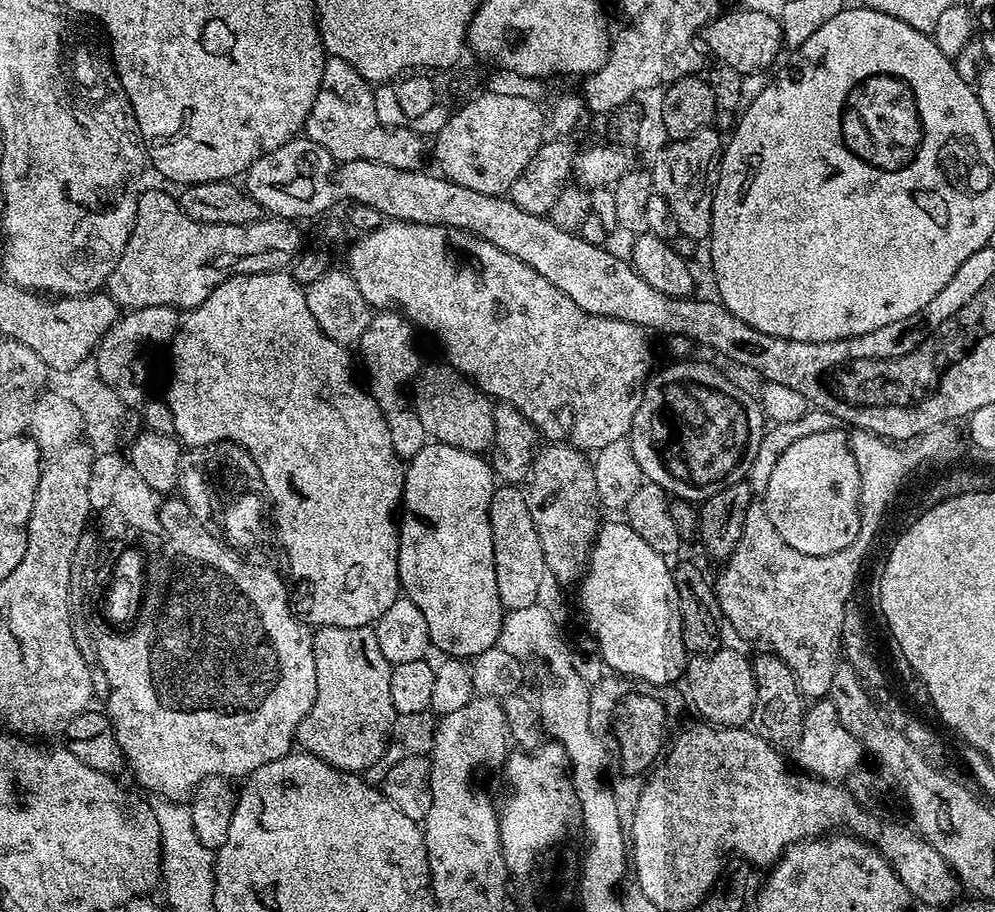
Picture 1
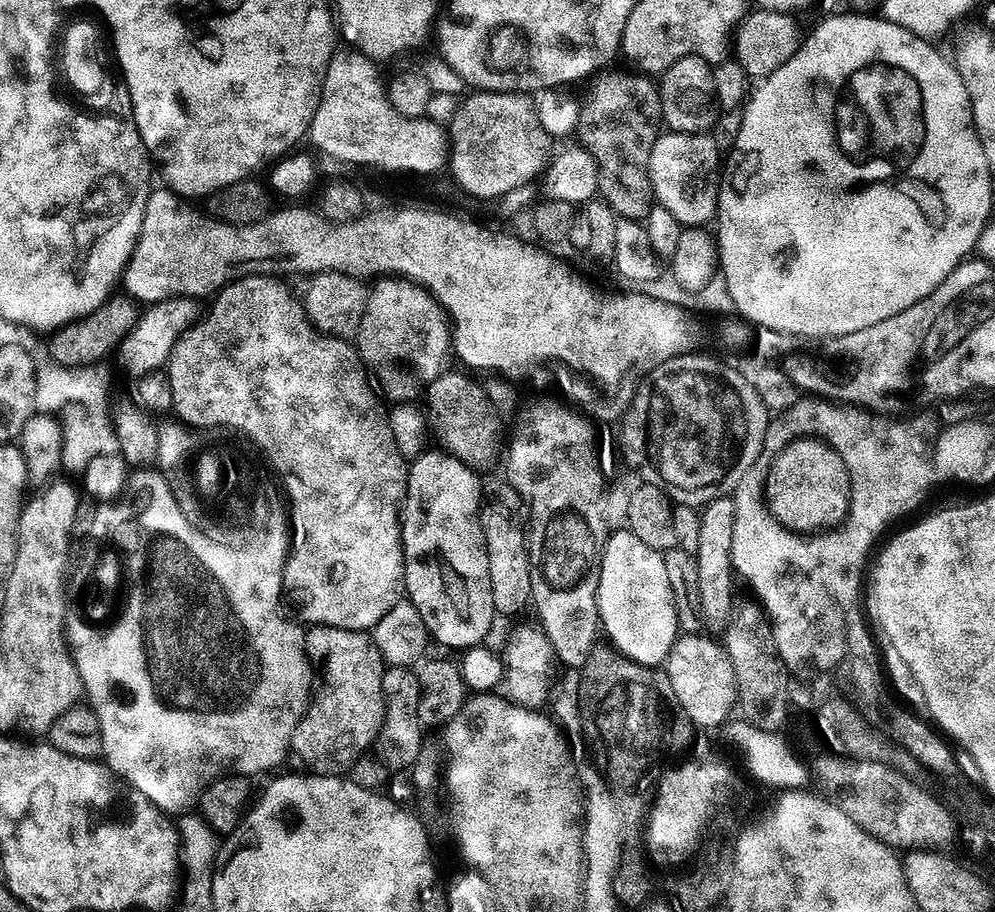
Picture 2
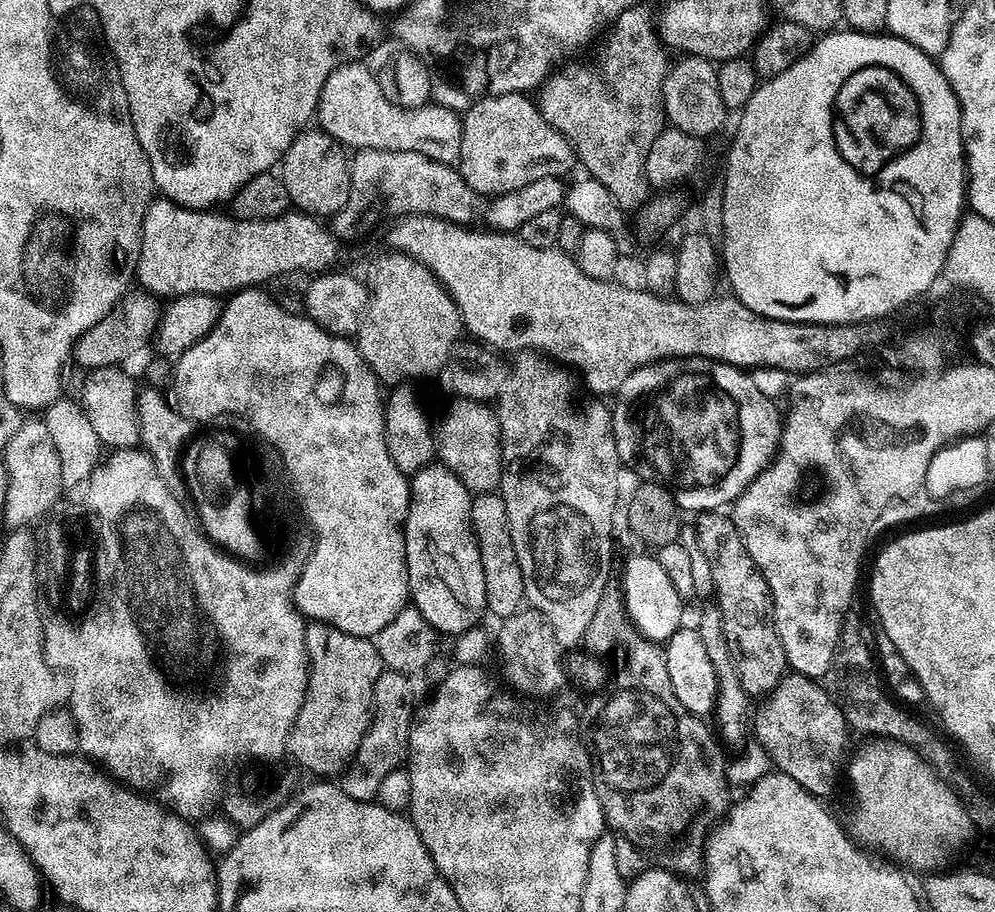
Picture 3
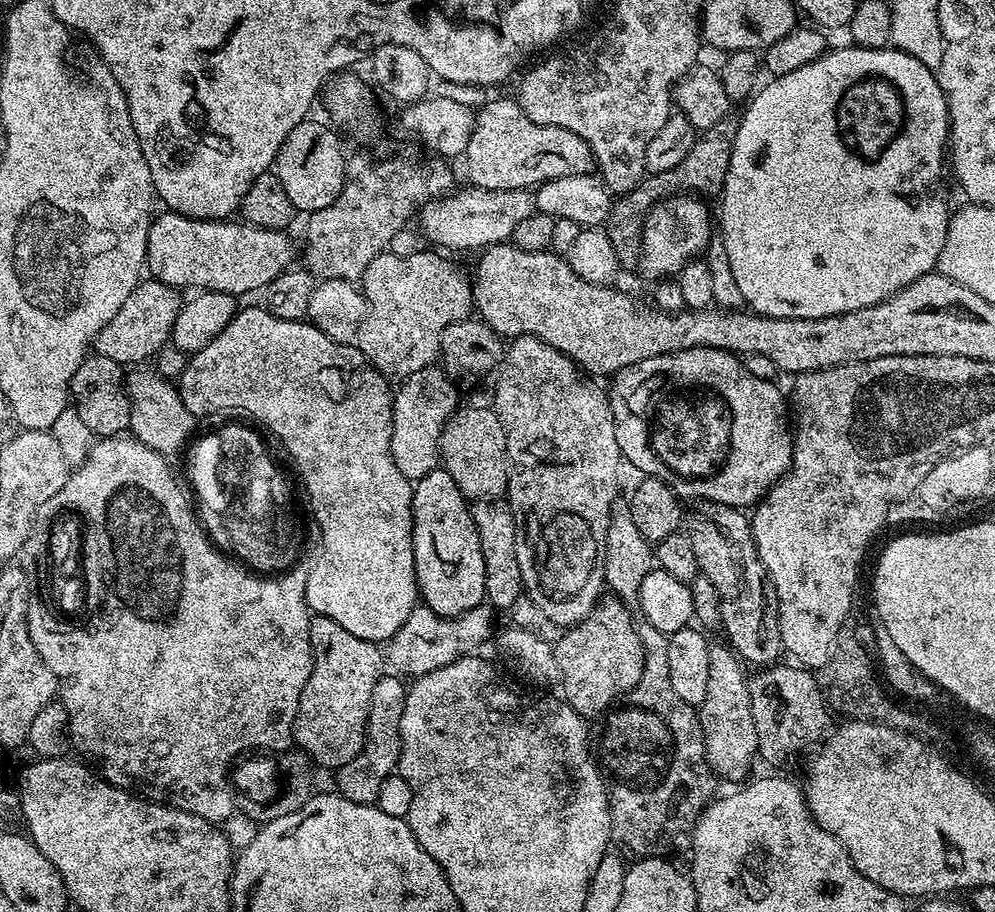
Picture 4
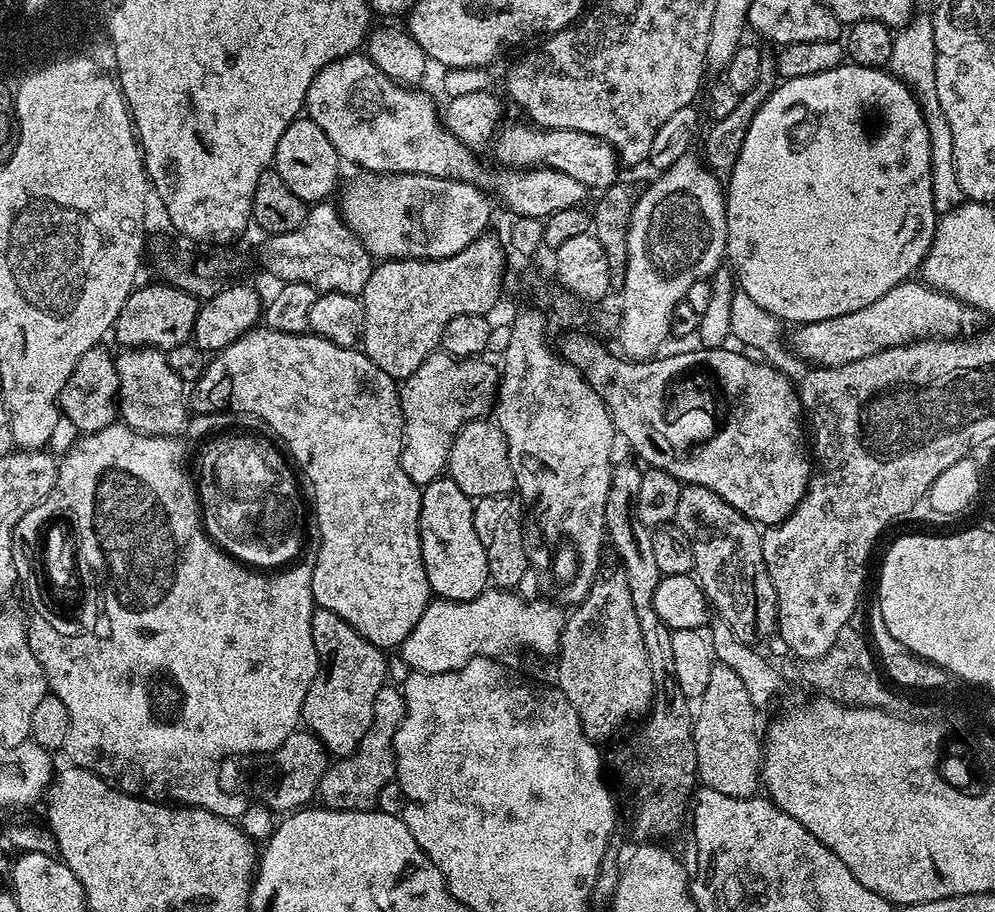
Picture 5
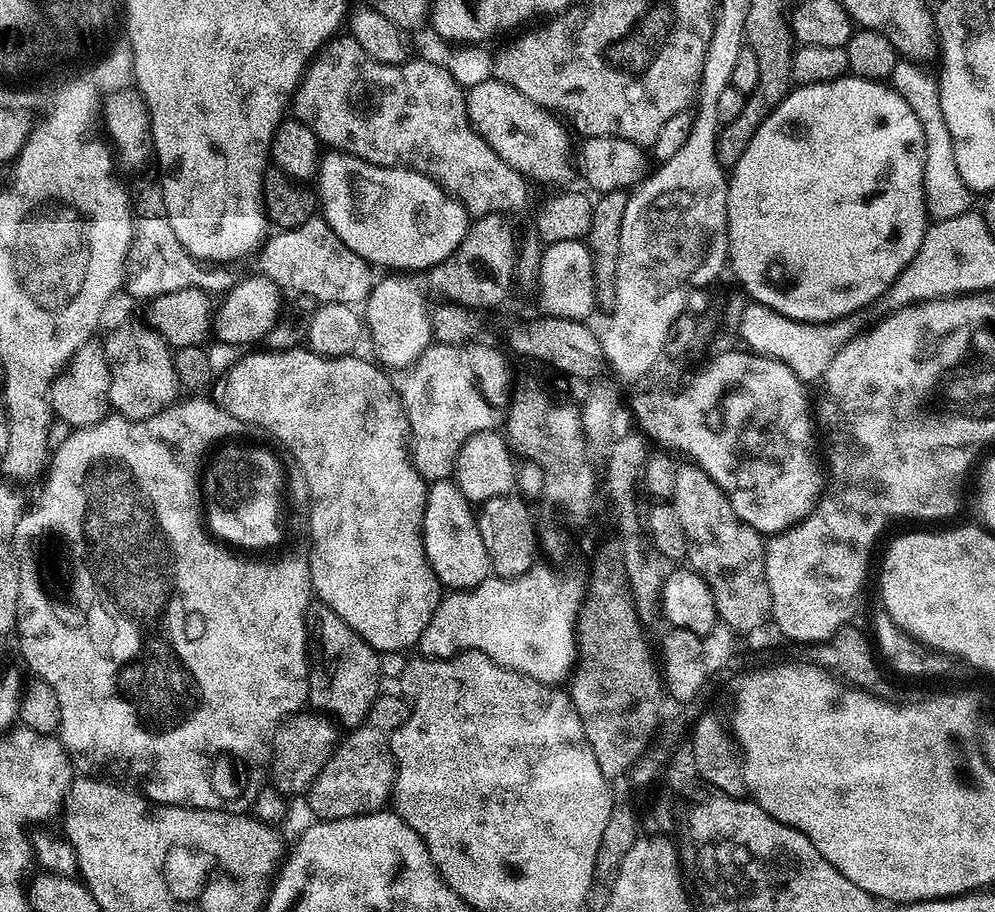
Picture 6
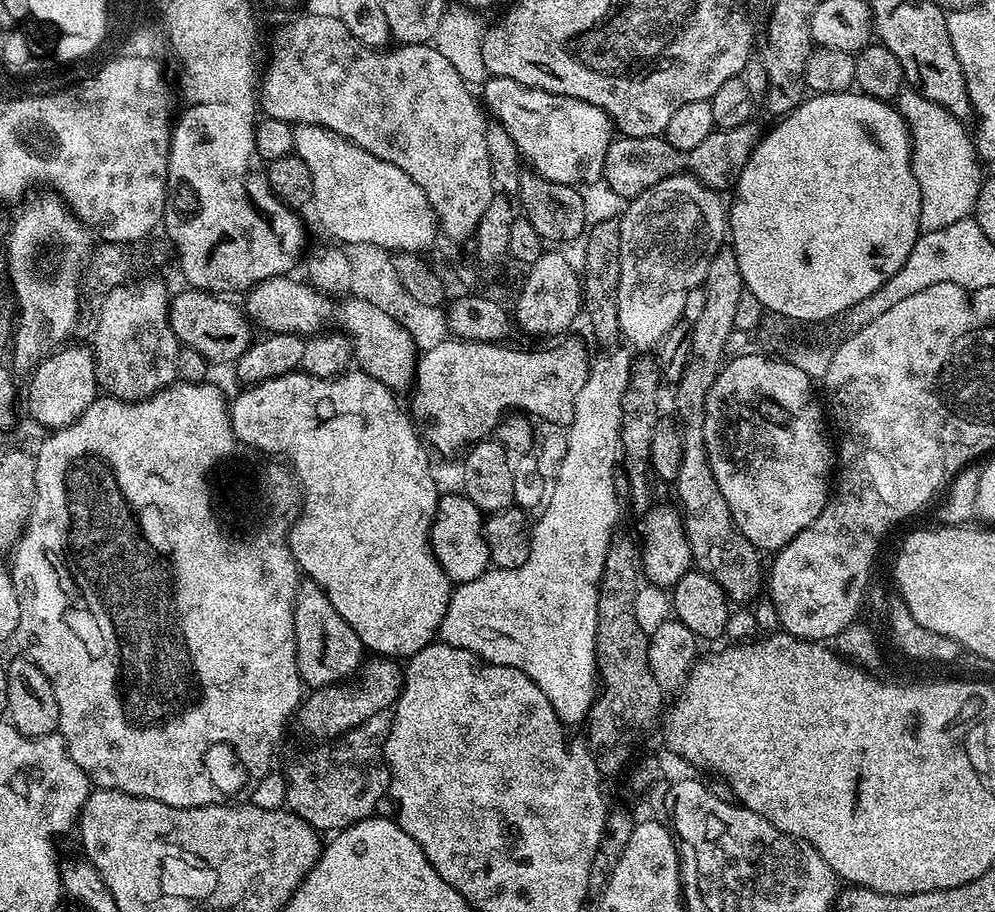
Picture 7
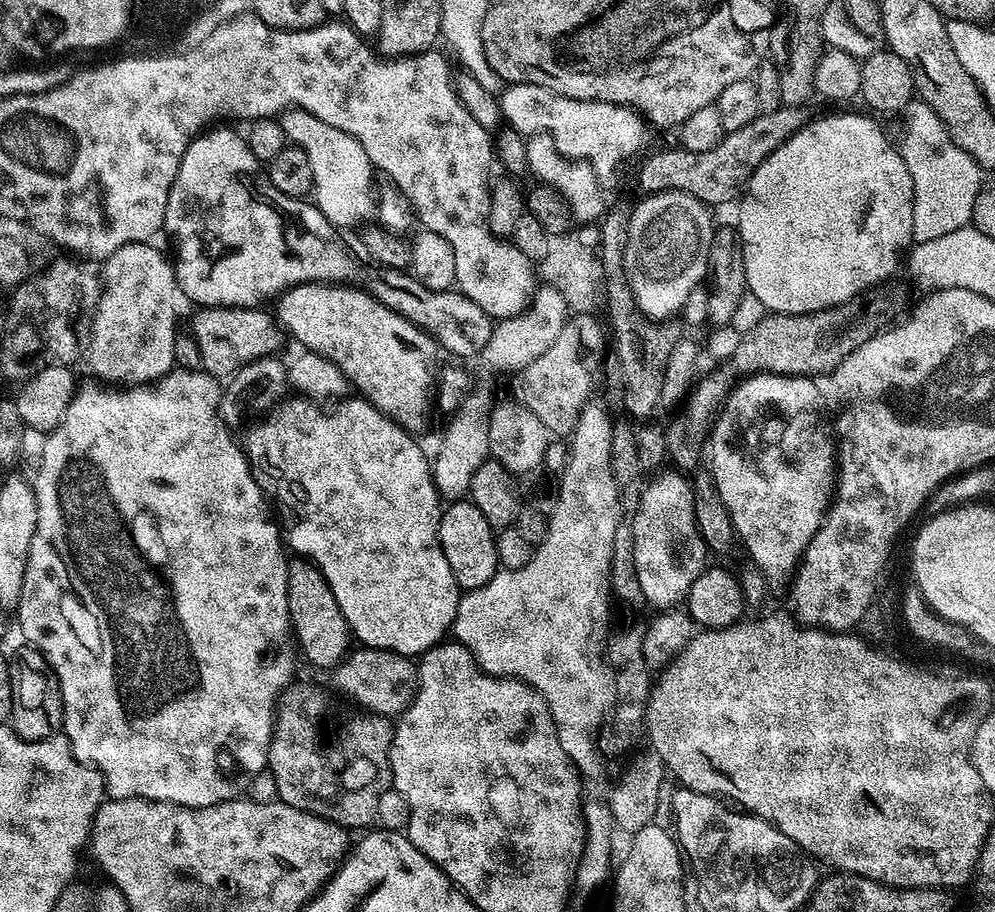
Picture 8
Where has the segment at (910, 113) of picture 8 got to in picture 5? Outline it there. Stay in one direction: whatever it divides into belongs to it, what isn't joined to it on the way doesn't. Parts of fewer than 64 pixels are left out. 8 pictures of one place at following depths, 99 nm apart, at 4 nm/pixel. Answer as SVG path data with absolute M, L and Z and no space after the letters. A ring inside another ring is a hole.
M913 15L912 21L893 35L890 71L915 92L916 99L920 102L920 109L924 111L924 121L930 134L932 193L937 213L943 214L954 210L959 204L965 203L966 197L962 186L958 186L958 174L954 166L954 134L950 134L950 122L946 122L946 114L942 114L942 106L938 102L936 47L931 15Z

